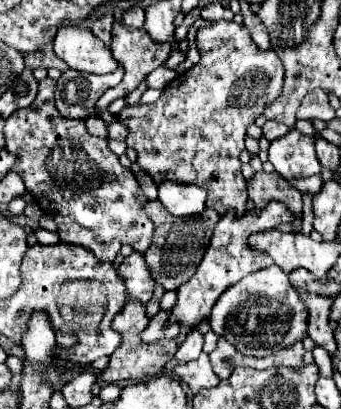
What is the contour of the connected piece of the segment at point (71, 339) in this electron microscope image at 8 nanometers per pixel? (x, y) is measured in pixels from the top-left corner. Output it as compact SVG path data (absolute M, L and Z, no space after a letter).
M55 330L55 338L57 338L59 348L73 348L79 342L75 332L59 332L59 330Z

